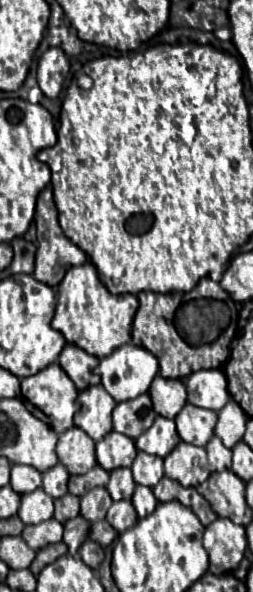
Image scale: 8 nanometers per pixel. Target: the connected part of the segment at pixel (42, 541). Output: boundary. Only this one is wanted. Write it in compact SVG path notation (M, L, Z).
M48 519L48 521L38 523L38 525L26 525L22 531L22 539L34 551L38 551L46 545L62 541L62 523L58 523L56 519Z

